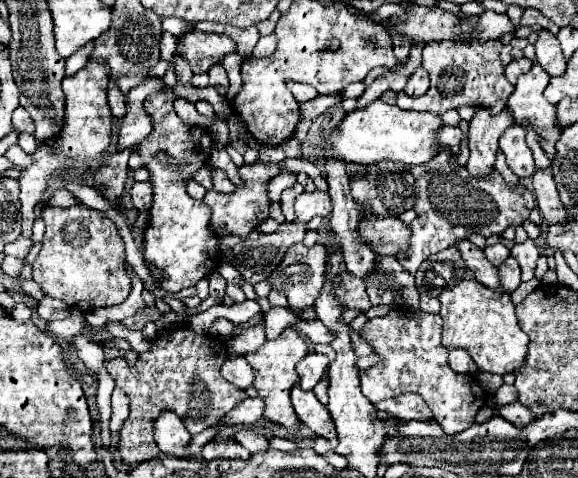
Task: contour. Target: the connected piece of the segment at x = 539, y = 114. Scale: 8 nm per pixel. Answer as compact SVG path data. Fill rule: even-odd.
M534 65L528 73L524 73L524 75L520 75L518 77L518 83L516 83L516 89L514 89L514 93L508 97L508 101L506 101L506 109L510 111L510 115L514 117L512 121L514 121L514 125L522 125L522 127L526 127L526 125L530 125L534 131L536 131L536 137L538 137L538 143L540 143L540 147L542 147L542 151L546 153L546 157L550 159L550 161L554 161L556 159L556 141L562 137L562 127L558 125L558 121L556 121L556 107L552 105L552 103L548 103L548 99L544 97L544 89L548 87L548 81L550 81L550 77L548 77L548 73L540 67L540 65Z

